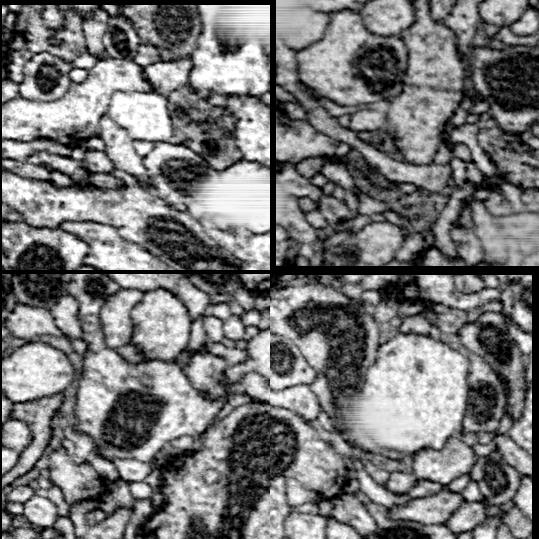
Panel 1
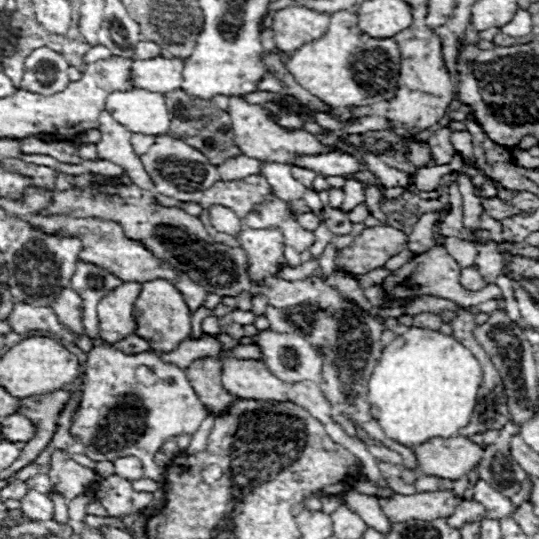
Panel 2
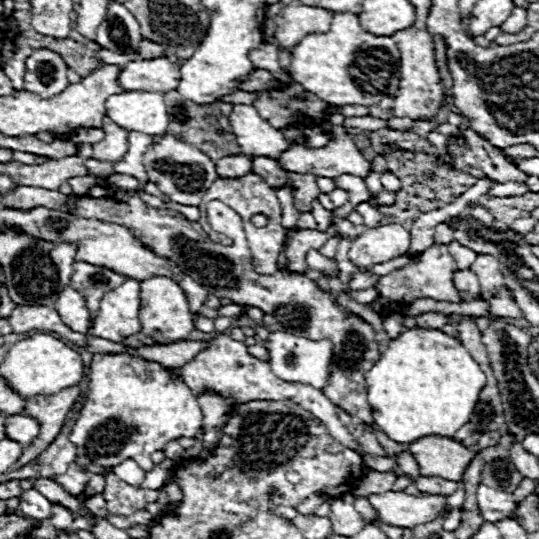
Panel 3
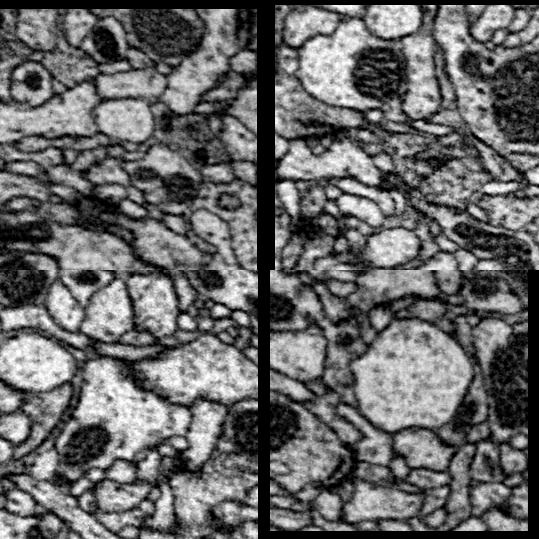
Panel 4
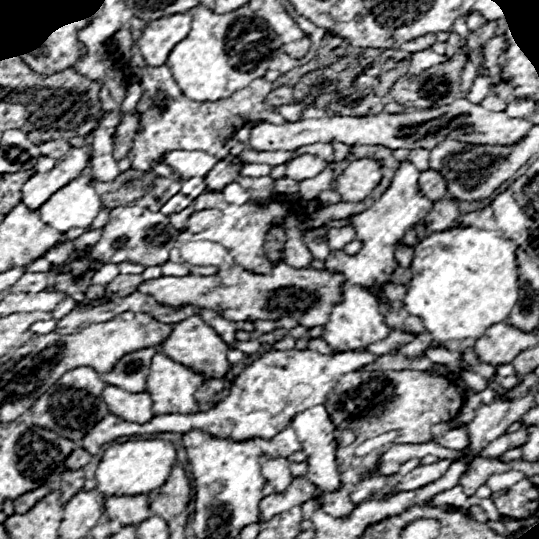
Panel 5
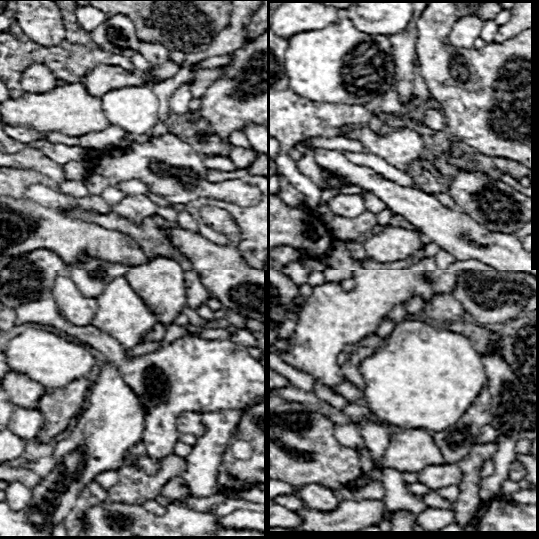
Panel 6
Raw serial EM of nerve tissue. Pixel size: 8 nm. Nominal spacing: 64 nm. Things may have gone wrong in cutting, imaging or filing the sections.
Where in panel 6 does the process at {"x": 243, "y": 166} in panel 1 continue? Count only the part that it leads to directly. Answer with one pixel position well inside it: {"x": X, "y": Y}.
{"x": 220, "y": 164}

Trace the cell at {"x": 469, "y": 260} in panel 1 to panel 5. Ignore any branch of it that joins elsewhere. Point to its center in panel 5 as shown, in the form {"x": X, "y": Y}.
{"x": 419, "y": 158}

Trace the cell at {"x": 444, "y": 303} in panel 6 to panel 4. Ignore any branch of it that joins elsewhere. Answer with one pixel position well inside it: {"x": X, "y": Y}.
{"x": 431, "y": 311}

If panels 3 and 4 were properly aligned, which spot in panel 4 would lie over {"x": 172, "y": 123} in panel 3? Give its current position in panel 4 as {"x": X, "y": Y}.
{"x": 159, "y": 132}

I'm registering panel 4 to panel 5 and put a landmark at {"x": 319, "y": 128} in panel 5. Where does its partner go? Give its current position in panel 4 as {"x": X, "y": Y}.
{"x": 393, "y": 182}

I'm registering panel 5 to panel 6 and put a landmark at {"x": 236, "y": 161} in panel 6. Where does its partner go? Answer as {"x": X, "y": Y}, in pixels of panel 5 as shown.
{"x": 184, "y": 194}

